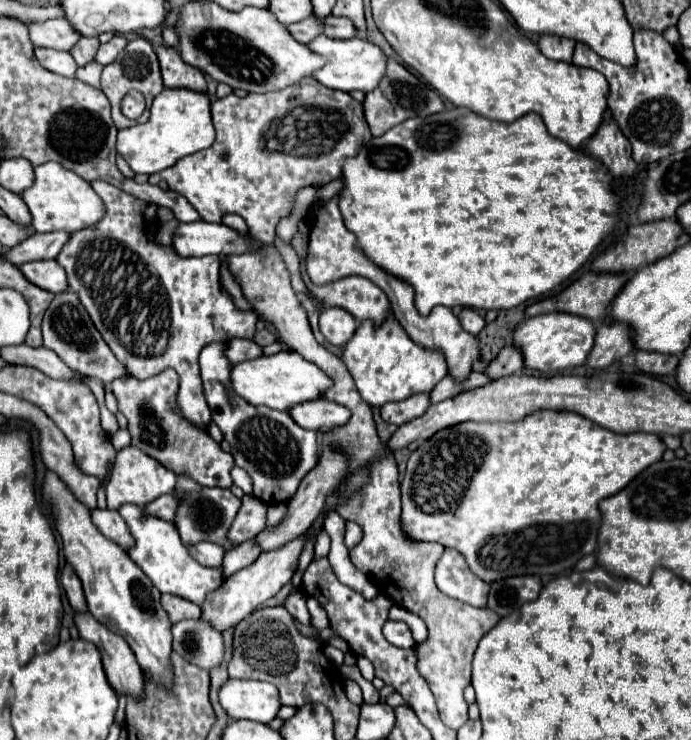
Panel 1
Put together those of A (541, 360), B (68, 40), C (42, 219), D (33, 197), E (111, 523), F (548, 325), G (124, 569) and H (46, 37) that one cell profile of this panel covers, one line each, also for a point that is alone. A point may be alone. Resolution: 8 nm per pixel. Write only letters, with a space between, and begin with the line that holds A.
A F
B H
C D
E
G

